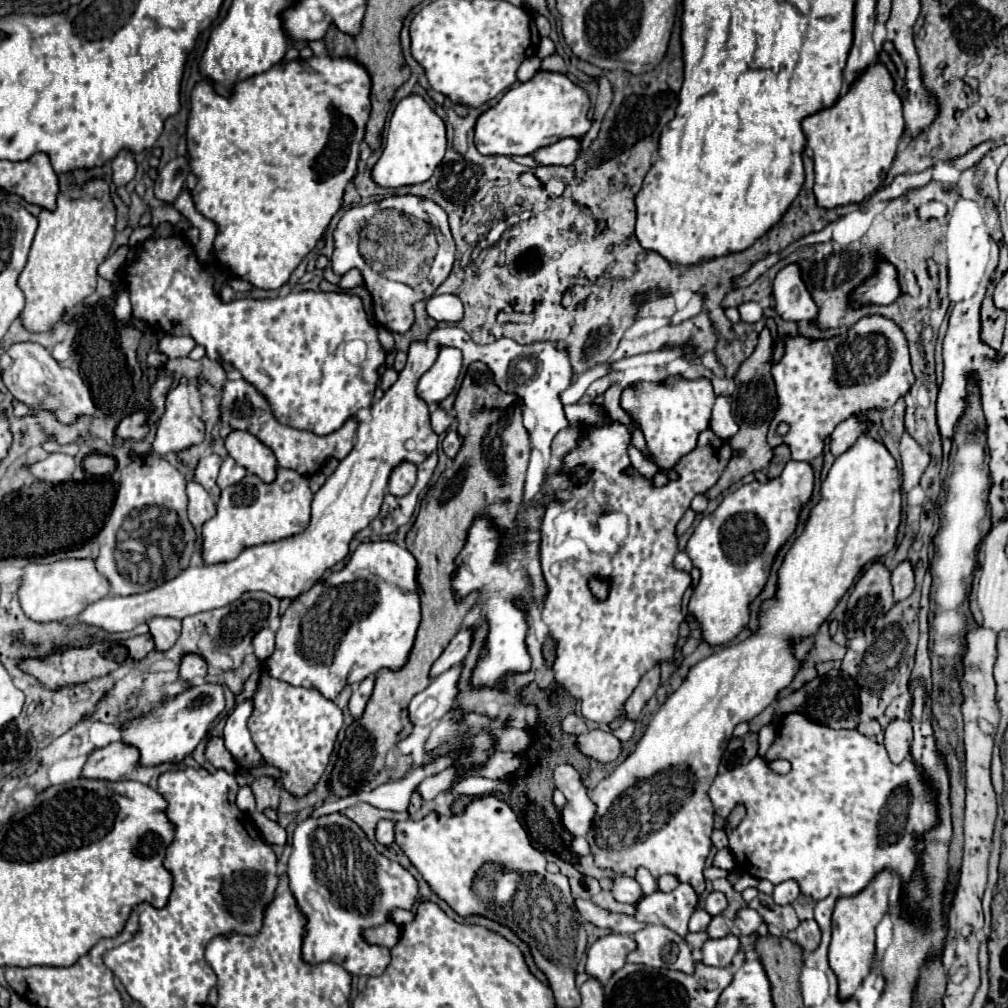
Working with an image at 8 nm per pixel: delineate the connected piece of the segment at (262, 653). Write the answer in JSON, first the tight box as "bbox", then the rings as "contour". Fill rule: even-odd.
{"bbox":[253,627,275,661],"contour":[[[265,627],[259,633],[255,633],[253,649],[255,649],[255,655],[257,655],[259,661],[263,661],[263,659],[267,659],[271,655],[273,645],[275,645],[275,631],[273,629]]]}

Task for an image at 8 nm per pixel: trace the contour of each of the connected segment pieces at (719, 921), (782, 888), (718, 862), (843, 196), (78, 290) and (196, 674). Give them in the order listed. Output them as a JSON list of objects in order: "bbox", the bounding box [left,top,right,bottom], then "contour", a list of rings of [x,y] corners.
[{"bbox":[707,915,733,939],"contour":[[[723,915],[713,917],[711,923],[709,923],[709,927],[707,927],[707,933],[709,933],[709,937],[713,937],[713,939],[725,937],[725,935],[729,935],[731,931],[733,931],[733,921],[727,919],[727,917],[723,917]]]},{"bbox":[773,881,799,905],"contour":[[[783,881],[779,885],[775,885],[775,891],[773,891],[773,899],[777,905],[787,905],[787,903],[793,903],[795,899],[799,897],[799,885],[795,881]]]},{"bbox":[714,849,735,871],"contour":[[[728,849],[728,853],[726,851],[718,851],[714,857],[714,866],[719,868],[727,867],[729,871],[733,867],[735,867],[735,859],[733,859],[733,854]]]},{"bbox":[803,61,905,209],"contour":[[[877,61],[871,63],[847,89],[845,95],[841,95],[833,107],[821,109],[809,117],[803,119],[803,133],[807,137],[807,145],[813,149],[813,161],[815,161],[815,187],[813,193],[817,197],[817,205],[831,209],[839,205],[859,203],[865,197],[869,197],[885,179],[897,151],[897,143],[905,131],[903,121],[903,107],[901,97],[895,91],[895,81],[889,69]]]},{"bbox":[19,177,117,331],"contour":[[[101,177],[61,191],[55,211],[43,209],[39,213],[39,229],[29,251],[29,261],[19,275],[19,287],[25,293],[21,317],[29,331],[47,331],[65,311],[73,309],[95,291],[97,267],[111,251],[115,223],[117,209],[111,199],[109,183]]]},{"bbox":[179,653,207,681],"contour":[[[185,653],[179,665],[179,677],[185,681],[193,681],[207,675],[207,663],[199,653]]]}]

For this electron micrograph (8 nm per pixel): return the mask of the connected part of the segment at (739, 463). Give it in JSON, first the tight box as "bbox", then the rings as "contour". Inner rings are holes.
{"bbox":[705,327,777,499],"contour":[[[764,327],[759,334],[759,343],[753,351],[753,355],[749,359],[745,359],[735,375],[735,393],[731,397],[731,409],[733,409],[733,417],[739,425],[739,433],[729,441],[733,449],[739,451],[737,457],[733,457],[727,465],[727,469],[723,471],[721,479],[705,493],[707,499],[715,499],[719,497],[725,489],[729,489],[733,483],[737,483],[739,479],[743,479],[749,473],[757,473],[761,469],[765,469],[773,457],[773,449],[767,445],[767,429],[769,423],[775,415],[777,409],[777,397],[775,397],[775,389],[773,389],[773,381],[771,381],[771,367],[773,357],[773,339],[767,327]]]}

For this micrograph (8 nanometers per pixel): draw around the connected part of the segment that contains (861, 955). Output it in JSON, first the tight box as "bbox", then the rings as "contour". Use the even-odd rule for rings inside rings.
{"bbox":[829,869,893,997],"contour":[[[881,869],[873,881],[851,897],[839,897],[833,911],[833,939],[829,945],[829,965],[839,979],[839,997],[851,997],[859,983],[869,975],[875,957],[875,927],[889,907],[889,887],[893,873]]]}

